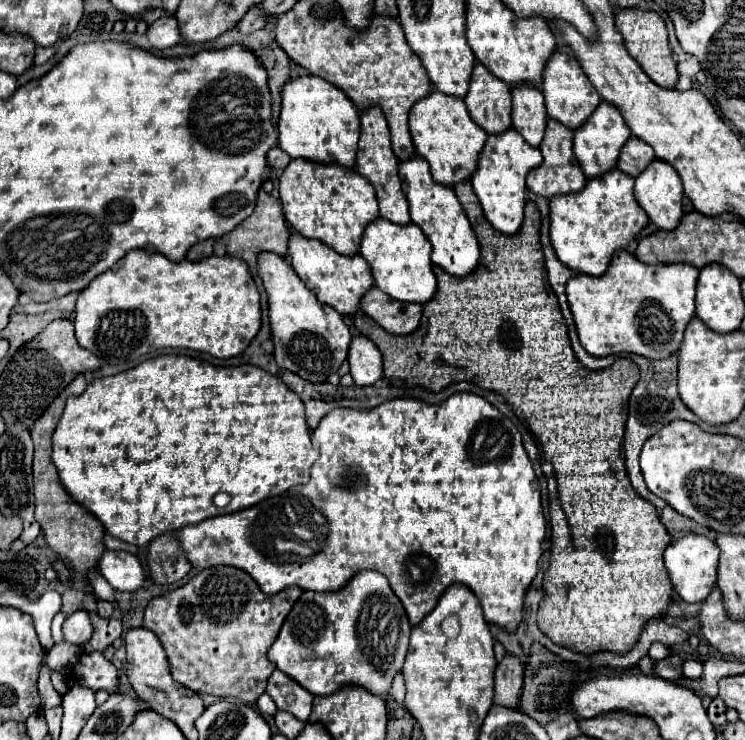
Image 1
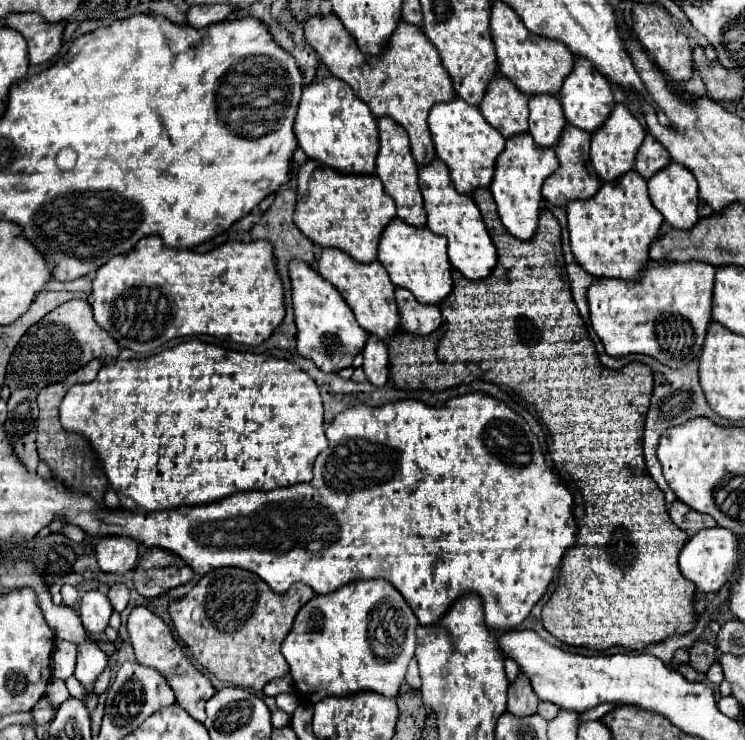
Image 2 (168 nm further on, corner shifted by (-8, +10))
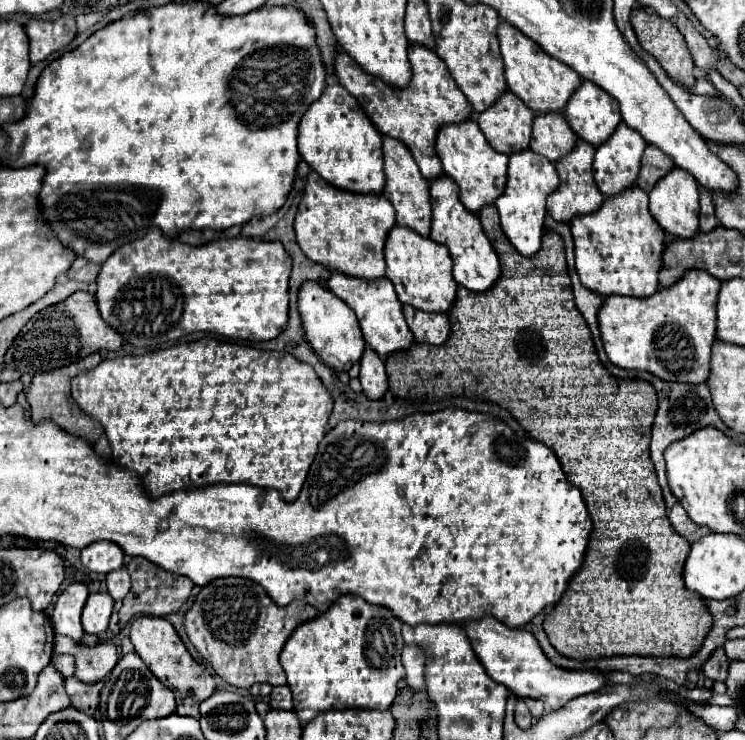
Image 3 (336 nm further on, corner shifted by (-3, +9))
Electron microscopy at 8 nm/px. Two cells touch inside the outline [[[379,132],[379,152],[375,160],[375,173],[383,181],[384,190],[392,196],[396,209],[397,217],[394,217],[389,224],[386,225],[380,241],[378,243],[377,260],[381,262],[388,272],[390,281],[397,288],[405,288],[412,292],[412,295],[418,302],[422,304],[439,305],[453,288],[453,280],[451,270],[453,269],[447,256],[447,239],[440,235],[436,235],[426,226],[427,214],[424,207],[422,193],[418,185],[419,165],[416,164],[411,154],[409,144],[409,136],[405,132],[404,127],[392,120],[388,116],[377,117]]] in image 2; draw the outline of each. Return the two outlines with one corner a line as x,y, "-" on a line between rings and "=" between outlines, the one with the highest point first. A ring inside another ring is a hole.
388,116
377,117
379,132
379,152
375,160
375,173
383,181
384,190
392,196
397,218
411,226
423,227
427,224
427,214
424,207
422,193
418,185
419,165
416,164
411,154
409,136
404,127
=
394,217
380,235
377,260
386,268
395,287
409,290
422,304
439,305
453,288
453,267
447,256
447,239
434,234
426,225
411,226

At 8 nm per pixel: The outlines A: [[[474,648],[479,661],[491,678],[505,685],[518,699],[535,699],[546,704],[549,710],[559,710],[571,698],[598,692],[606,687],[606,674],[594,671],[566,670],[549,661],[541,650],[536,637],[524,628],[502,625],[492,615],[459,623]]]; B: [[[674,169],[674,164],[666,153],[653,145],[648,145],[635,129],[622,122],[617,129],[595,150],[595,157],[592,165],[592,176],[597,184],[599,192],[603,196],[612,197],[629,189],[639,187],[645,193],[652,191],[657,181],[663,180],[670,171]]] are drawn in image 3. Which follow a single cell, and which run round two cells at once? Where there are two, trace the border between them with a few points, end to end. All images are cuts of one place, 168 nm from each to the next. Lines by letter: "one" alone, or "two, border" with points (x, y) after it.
A: one
B: two, border (647, 144), (641, 155), (636, 185)

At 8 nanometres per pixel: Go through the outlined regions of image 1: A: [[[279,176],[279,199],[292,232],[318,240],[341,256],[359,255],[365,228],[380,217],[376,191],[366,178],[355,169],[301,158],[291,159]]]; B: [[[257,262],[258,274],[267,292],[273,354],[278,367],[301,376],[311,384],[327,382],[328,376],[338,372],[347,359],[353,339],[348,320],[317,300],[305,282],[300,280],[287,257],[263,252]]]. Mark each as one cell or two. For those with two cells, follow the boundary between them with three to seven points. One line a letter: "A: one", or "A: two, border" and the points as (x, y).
A: one
B: one

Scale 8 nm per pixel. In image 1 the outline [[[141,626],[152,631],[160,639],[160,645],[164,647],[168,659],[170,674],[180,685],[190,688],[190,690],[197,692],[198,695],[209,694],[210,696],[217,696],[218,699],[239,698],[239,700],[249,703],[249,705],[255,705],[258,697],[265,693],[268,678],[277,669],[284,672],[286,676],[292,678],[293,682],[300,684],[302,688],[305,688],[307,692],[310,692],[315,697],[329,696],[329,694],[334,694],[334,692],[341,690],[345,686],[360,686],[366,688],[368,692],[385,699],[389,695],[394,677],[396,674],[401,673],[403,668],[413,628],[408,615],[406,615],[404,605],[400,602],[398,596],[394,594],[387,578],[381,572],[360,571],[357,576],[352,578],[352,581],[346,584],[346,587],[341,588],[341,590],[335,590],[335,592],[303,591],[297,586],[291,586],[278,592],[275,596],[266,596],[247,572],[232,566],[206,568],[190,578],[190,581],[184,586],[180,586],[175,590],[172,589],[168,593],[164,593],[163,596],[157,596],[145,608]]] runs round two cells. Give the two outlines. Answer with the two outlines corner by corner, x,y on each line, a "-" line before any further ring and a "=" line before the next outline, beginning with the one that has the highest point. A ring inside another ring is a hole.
215,566
198,572
184,586
151,600
145,608
141,626
160,639
170,674
180,685
198,695
239,698
244,703
255,705
258,697
266,691
268,678
277,670
267,656
268,649
276,641
282,624
302,593
299,587
291,586
275,596
266,596
247,572
232,566
=
363,570
346,587
335,592
303,591
294,604
267,656
276,668
316,696
329,696
345,686
360,686
385,699
408,652
412,625
387,578
378,571

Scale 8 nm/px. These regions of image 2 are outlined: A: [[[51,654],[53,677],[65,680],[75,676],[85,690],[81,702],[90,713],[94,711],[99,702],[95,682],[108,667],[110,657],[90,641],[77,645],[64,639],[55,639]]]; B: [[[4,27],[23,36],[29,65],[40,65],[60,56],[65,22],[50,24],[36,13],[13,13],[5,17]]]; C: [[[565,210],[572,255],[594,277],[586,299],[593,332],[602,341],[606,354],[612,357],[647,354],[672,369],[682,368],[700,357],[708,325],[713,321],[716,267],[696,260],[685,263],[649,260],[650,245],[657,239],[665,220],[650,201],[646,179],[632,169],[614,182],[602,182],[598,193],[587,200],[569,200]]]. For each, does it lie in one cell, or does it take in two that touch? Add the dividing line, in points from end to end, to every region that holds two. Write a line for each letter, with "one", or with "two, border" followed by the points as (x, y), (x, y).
A: two, border (78, 645), (76, 660), (73, 675)
B: one
C: two, border (649, 261), (639, 270), (638, 275), (634, 279), (604, 277), (594, 279)

